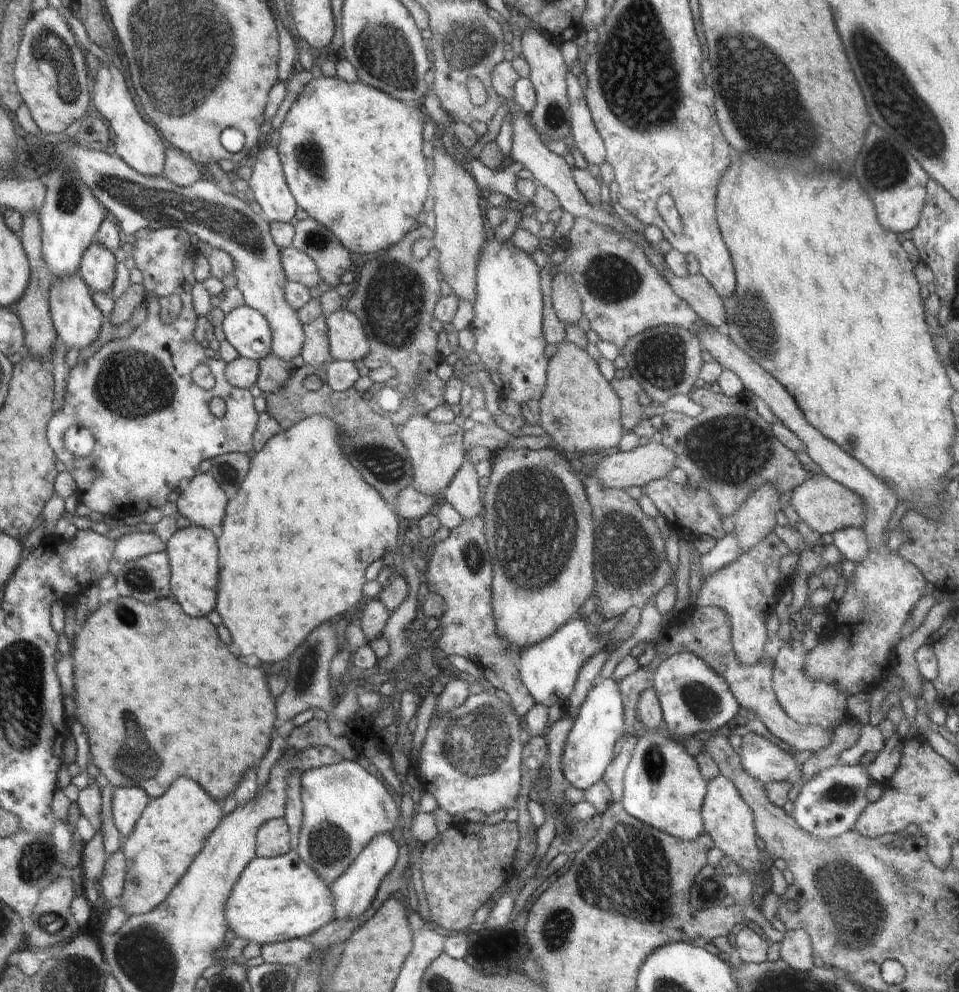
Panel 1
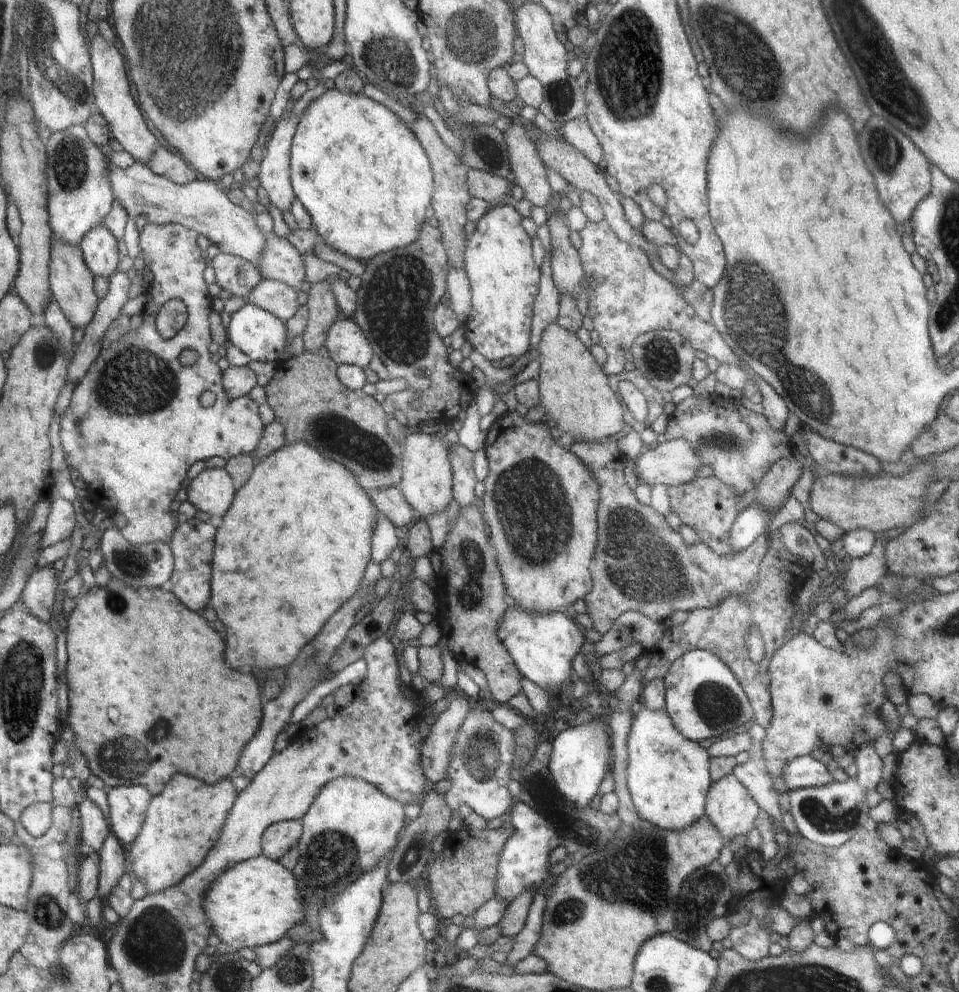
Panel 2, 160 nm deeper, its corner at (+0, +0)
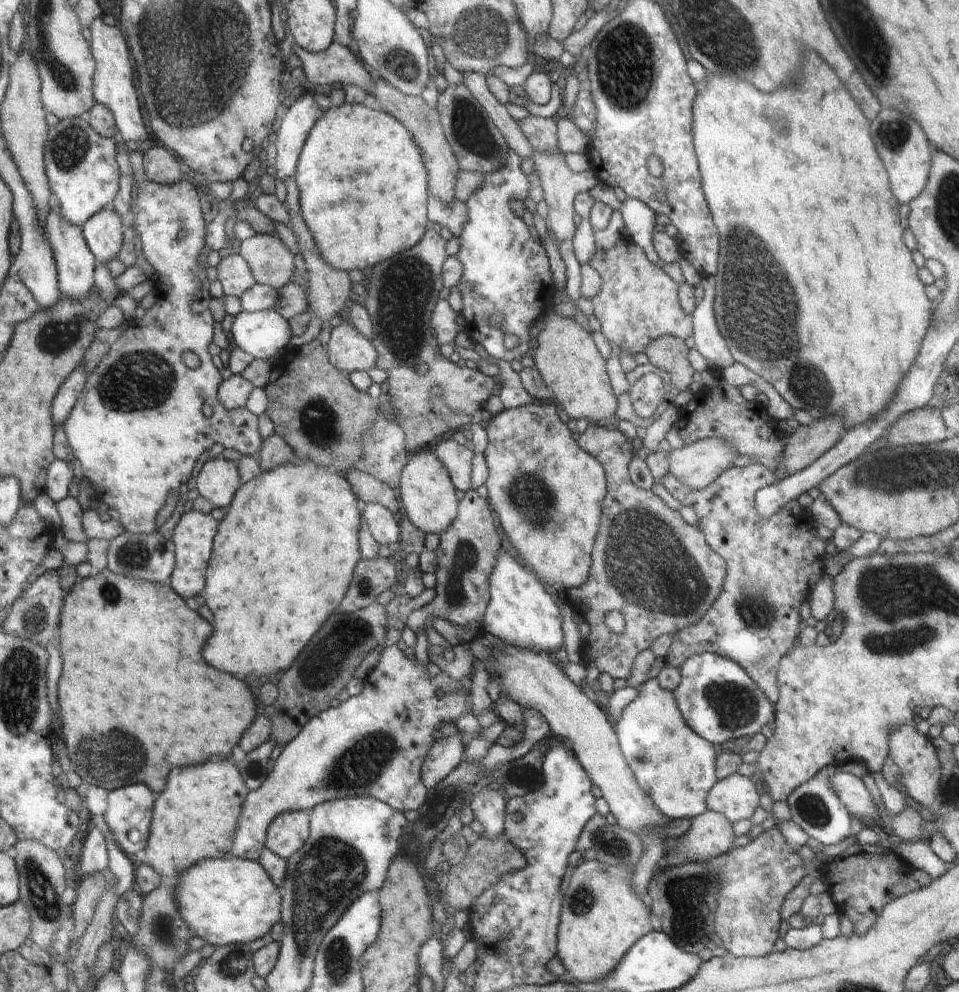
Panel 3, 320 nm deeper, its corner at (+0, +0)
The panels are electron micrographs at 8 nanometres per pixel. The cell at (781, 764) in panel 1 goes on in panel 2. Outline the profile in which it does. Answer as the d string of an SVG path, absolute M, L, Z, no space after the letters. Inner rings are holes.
M812 756L797 757L785 769L785 781L789 790L800 787L821 787L833 780L826 765Z

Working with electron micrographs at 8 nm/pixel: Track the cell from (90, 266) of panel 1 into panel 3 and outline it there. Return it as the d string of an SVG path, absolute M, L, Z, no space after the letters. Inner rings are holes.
M112 208L100 210L84 227L84 234L96 262L106 265L108 260L121 256L124 226Z

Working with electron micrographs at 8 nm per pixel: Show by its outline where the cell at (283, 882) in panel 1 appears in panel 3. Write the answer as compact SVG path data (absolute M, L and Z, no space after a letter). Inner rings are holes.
M231 855L208 858L184 872L177 886L176 900L180 902L182 918L186 918L196 936L200 936L208 945L220 947L252 943L278 922L280 886L258 860Z

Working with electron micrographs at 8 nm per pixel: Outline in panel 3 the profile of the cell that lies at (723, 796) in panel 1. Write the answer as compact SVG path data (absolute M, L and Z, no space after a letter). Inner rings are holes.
M734 775L721 779L708 794L708 810L720 812L728 822L750 819L758 808L758 790L749 777Z

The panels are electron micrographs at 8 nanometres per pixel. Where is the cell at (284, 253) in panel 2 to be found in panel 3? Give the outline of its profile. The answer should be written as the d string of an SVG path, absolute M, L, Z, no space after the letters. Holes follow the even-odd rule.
M256 233L242 241L239 254L248 262L256 283L280 289L294 277L295 255L278 235Z

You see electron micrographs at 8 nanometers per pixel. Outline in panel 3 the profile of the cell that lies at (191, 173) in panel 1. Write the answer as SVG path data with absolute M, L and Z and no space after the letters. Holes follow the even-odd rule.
M147 145L142 172L148 181L160 185L172 186L182 180L182 168L178 160L162 145Z

